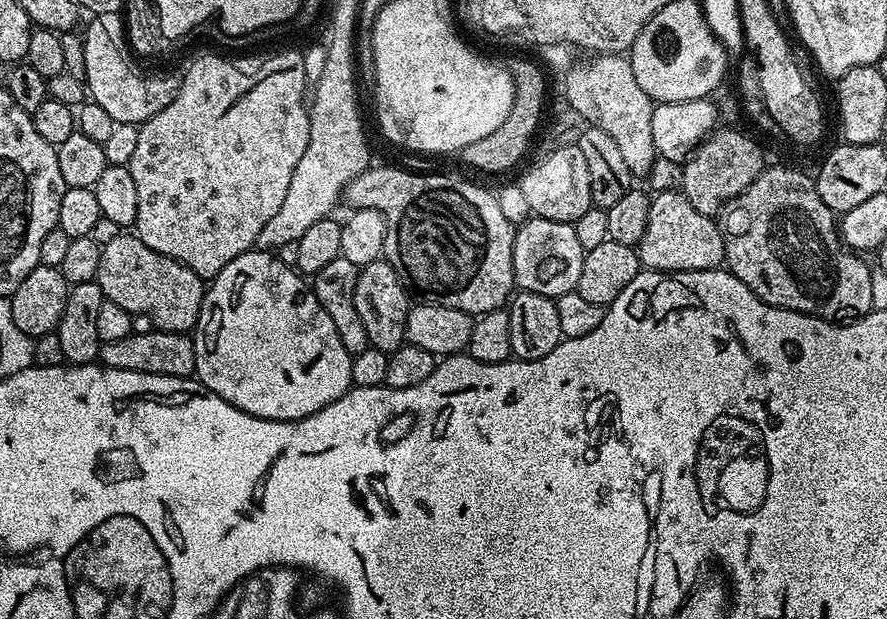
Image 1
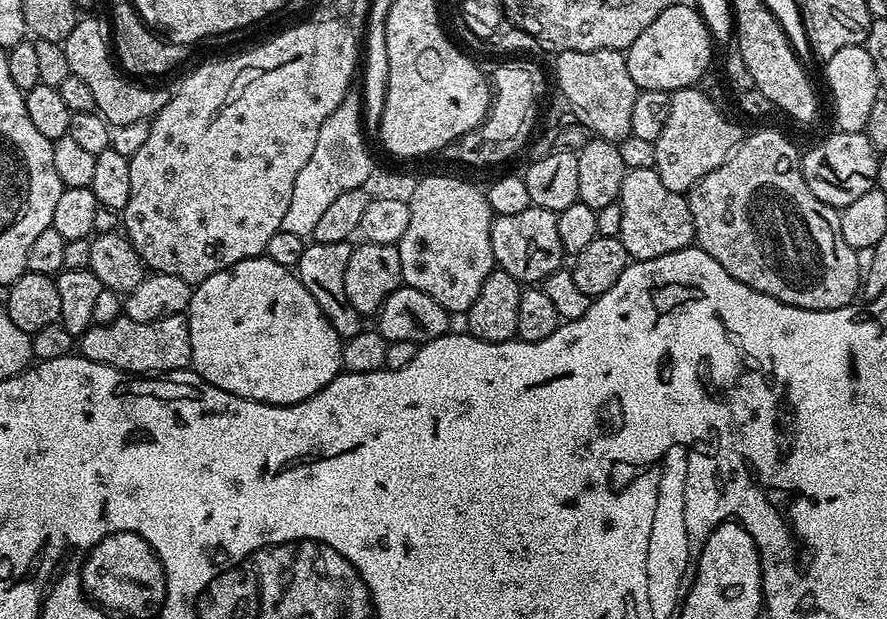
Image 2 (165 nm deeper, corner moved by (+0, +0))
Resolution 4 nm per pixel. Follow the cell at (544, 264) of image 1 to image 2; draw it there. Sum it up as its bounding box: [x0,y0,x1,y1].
[490,207,566,285]

